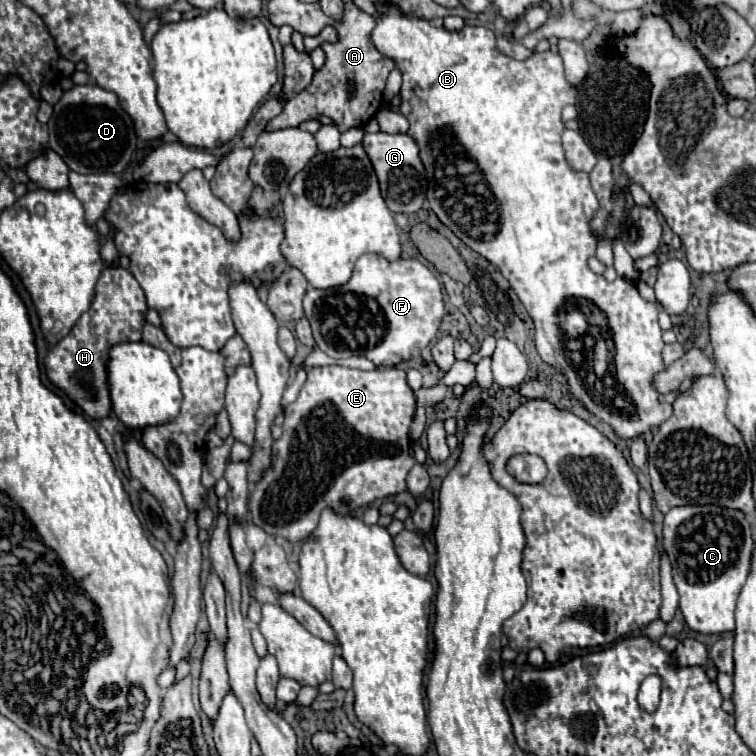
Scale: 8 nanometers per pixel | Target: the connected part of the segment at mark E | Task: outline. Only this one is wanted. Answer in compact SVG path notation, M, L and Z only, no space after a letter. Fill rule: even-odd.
M343 365L309 369L297 401L285 409L283 435L273 441L271 473L267 469L261 481L249 491L253 523L273 537L279 535L297 543L315 531L319 515L327 507L339 515L347 515L377 499L405 491L407 473L415 465L415 459L409 455L409 425L413 413L415 393L407 385L405 371L401 369L379 367L375 371L359 371Z

